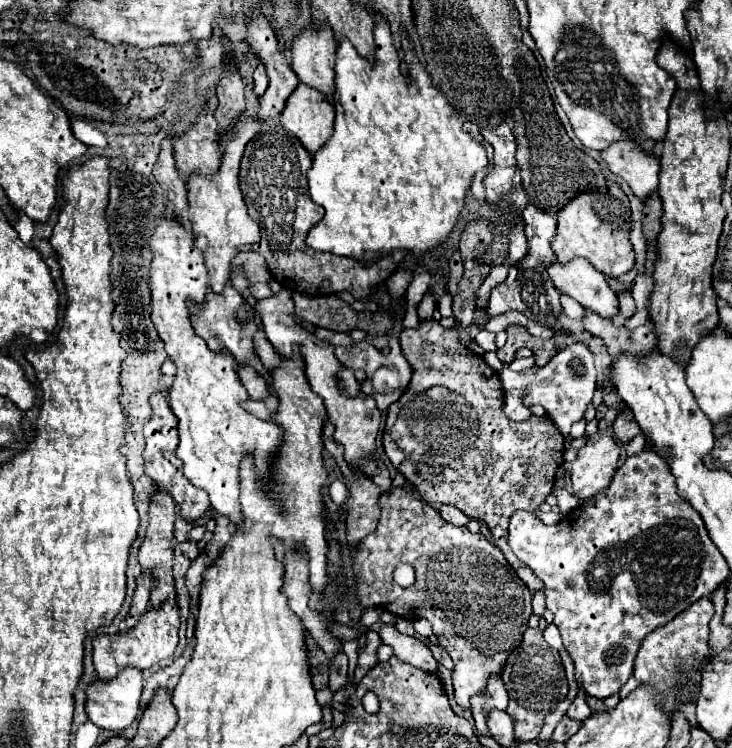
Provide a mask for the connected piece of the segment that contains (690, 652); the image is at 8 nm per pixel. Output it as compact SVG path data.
M700 598L696 604L690 604L684 612L680 612L672 622L666 622L664 626L652 630L648 636L644 636L640 650L634 660L634 676L642 682L652 682L658 690L676 686L674 672L676 670L692 670L696 664L696 658L708 656L708 624L714 616L714 604L710 598Z

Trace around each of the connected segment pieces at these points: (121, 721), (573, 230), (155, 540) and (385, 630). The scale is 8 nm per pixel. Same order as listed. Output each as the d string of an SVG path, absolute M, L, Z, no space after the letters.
M126 668L116 680L110 682L102 682L102 680L94 680L88 686L88 698L86 698L86 714L90 718L90 722L94 722L98 728L104 730L112 730L112 732L122 732L126 728L132 726L132 722L138 716L140 710L140 696L142 696L142 672L136 668Z
M614 182L604 188L584 192L558 212L558 230L556 240L552 242L554 254L560 264L570 262L572 258L586 258L606 278L618 278L620 274L630 272L636 262L630 242L630 222L628 196L622 192L620 184Z
M158 492L152 496L152 508L150 508L150 524L148 524L148 532L146 538L140 546L138 552L138 560L142 566L142 572L150 572L154 576L156 588L152 590L148 608L160 608L160 604L164 604L164 600L174 598L176 596L176 582L174 582L174 520L176 520L176 502L172 500L172 496L168 492Z
M382 626L380 638L384 644L394 648L394 656L400 662L412 664L412 666L420 668L422 672L436 672L438 670L438 660L432 656L430 648L422 640L418 640L414 636L400 634L394 626Z

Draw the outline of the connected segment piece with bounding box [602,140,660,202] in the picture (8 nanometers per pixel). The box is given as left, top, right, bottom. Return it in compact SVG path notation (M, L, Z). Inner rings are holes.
M622 140L602 150L602 158L608 162L610 172L622 176L642 202L658 188L660 158L646 154L642 148L632 148L632 144Z

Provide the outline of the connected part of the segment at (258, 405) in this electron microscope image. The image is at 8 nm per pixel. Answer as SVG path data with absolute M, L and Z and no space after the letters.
M272 394L268 400L260 400L260 402L258 400L246 400L244 408L260 420L274 422L274 414L276 414L276 408L278 408L278 398Z

